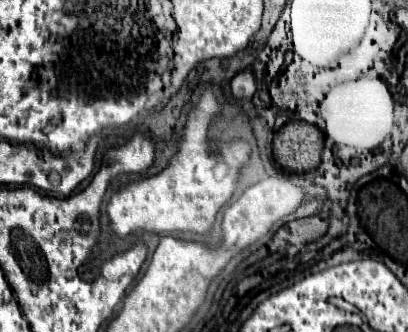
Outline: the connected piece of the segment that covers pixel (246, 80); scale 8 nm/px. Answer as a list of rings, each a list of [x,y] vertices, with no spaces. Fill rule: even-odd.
[[[246,67],[244,71],[236,73],[236,77],[232,79],[230,87],[232,87],[232,95],[234,95],[236,99],[242,99],[242,97],[252,97],[252,95],[254,95],[254,91],[256,91],[254,69],[252,69],[252,67]]]

